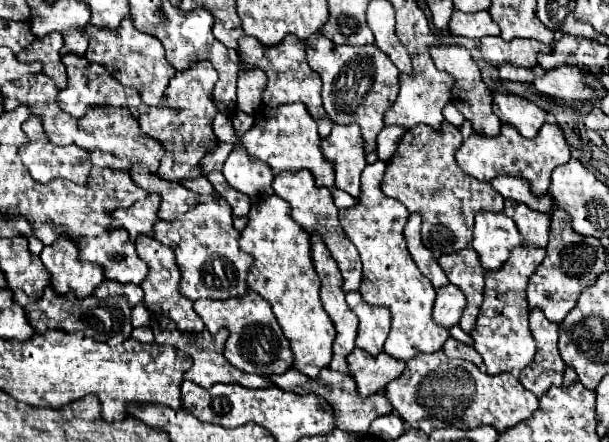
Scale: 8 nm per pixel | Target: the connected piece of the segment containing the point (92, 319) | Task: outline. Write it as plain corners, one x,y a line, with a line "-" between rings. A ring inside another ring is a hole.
46,287
44,295
38,301
28,303
24,307
24,311
28,311
28,321
36,333
44,333
48,329
60,329
60,331
68,331
68,333
80,331
84,335
90,335
94,341
108,343
110,347
130,339
130,333
132,333
130,307
128,307
126,299
118,299
118,297
98,299
98,297
90,295
86,299
74,299
72,295
54,295
54,291
50,287

